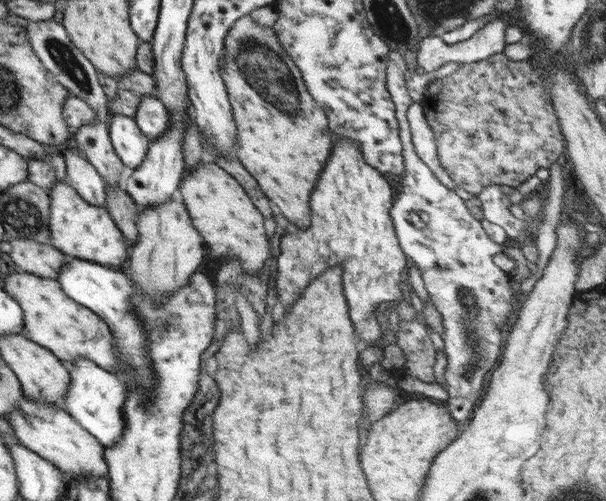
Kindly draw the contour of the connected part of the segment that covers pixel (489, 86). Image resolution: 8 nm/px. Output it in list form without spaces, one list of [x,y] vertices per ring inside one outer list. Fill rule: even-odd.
[[[500,52],[492,54],[485,60],[475,61],[471,64],[460,64],[451,75],[433,79],[426,88],[425,97],[426,100],[421,103],[421,106],[426,108],[424,119],[427,119],[428,125],[433,129],[437,141],[436,149],[440,165],[457,186],[462,186],[462,189],[474,195],[479,194],[488,185],[508,185],[517,188],[528,177],[537,175],[539,169],[551,169],[563,155],[562,152],[566,147],[565,137],[562,135],[559,121],[555,115],[545,75],[542,70],[535,68],[535,65],[528,60],[510,61],[504,52]]]

